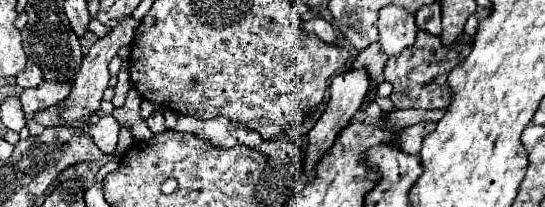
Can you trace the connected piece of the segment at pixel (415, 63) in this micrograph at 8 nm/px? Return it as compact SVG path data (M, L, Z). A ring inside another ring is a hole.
M420 29L416 43L406 47L396 57L390 57L384 67L384 79L394 85L390 99L394 101L396 109L446 109L452 99L452 89L448 85L448 73L466 57L470 55L470 43L452 43L442 45L440 37L430 35L428 31Z

